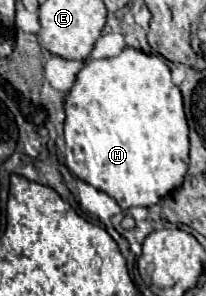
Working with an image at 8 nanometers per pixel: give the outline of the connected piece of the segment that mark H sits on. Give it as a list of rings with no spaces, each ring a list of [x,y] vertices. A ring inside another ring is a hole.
[[[124,48],[122,54],[114,56],[114,58],[104,58],[104,60],[90,60],[86,62],[86,66],[78,72],[78,78],[72,86],[72,90],[66,96],[66,122],[64,122],[64,138],[66,138],[66,166],[84,182],[88,182],[90,186],[106,192],[108,196],[112,196],[118,206],[122,210],[128,210],[132,206],[144,206],[150,208],[158,202],[158,198],[174,192],[176,188],[180,188],[180,184],[184,182],[184,176],[188,172],[188,122],[186,122],[186,114],[184,114],[184,104],[182,104],[182,92],[180,88],[172,82],[170,76],[170,68],[154,54],[144,54],[142,50],[136,48]]]

